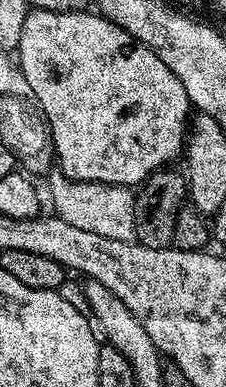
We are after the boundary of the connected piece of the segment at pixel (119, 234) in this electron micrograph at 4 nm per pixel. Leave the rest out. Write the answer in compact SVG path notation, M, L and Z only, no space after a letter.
M55 173L50 194L54 197L53 213L84 232L96 232L96 236L108 236L108 240L135 241L134 219L135 191L129 186L105 186L103 182L76 182L65 174Z

